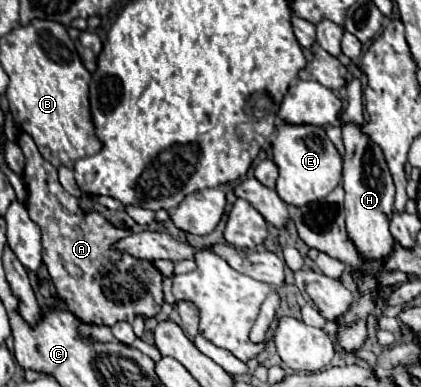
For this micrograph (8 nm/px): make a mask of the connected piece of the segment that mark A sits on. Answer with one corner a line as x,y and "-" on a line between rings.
20,133
18,145
26,157
26,209
30,213
30,219
42,231
42,261
48,267
50,279
58,295
66,301
68,309
84,323
108,327
112,327
116,321
132,323
136,313
154,317
164,301
162,275
150,261
142,261
122,251
110,249
112,243
130,235
132,231
114,227
98,211
84,213
80,209
80,201
62,189
56,167
40,155
36,143
28,133

